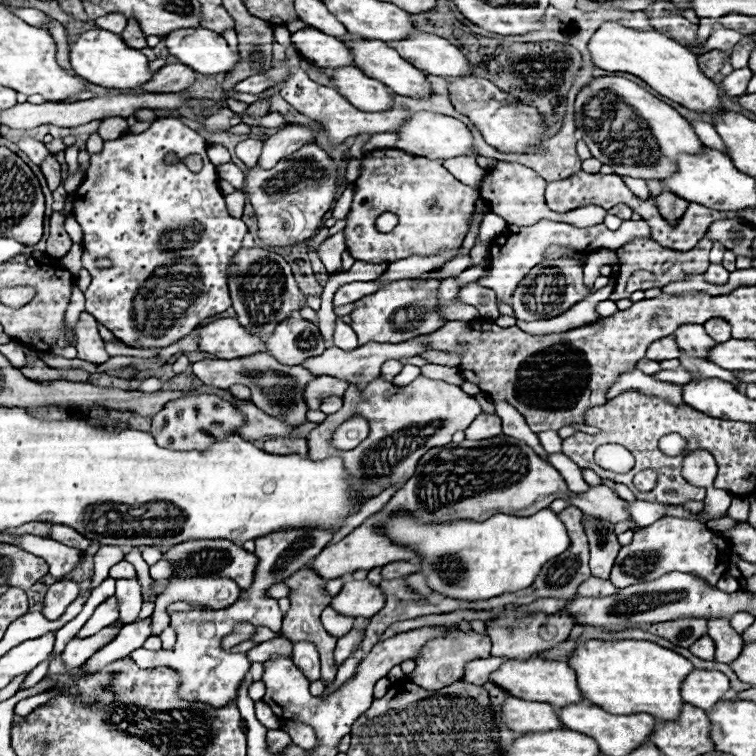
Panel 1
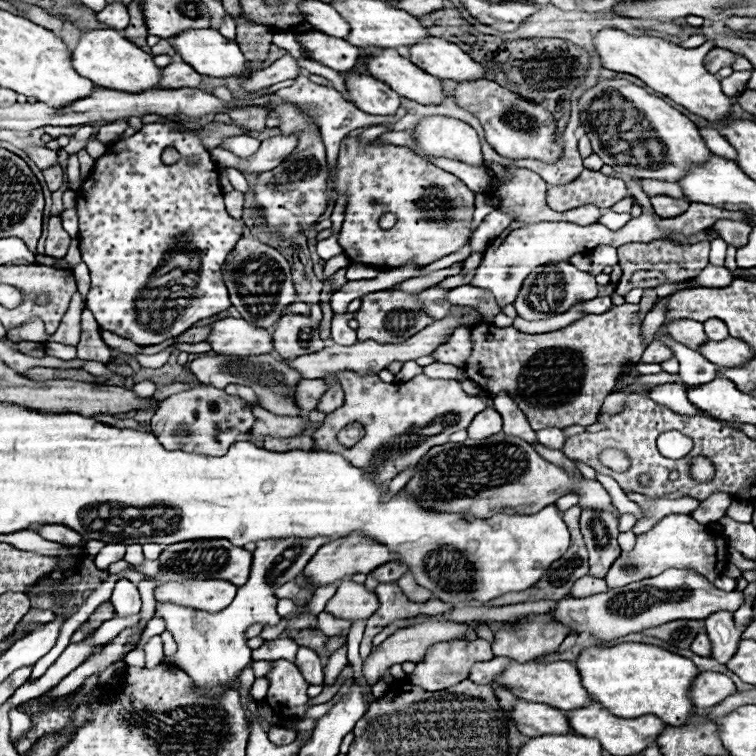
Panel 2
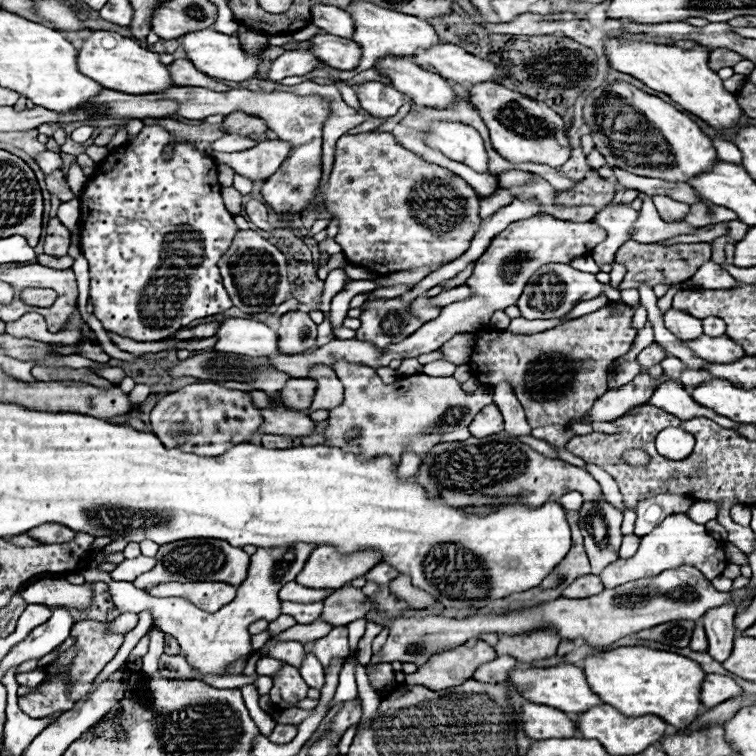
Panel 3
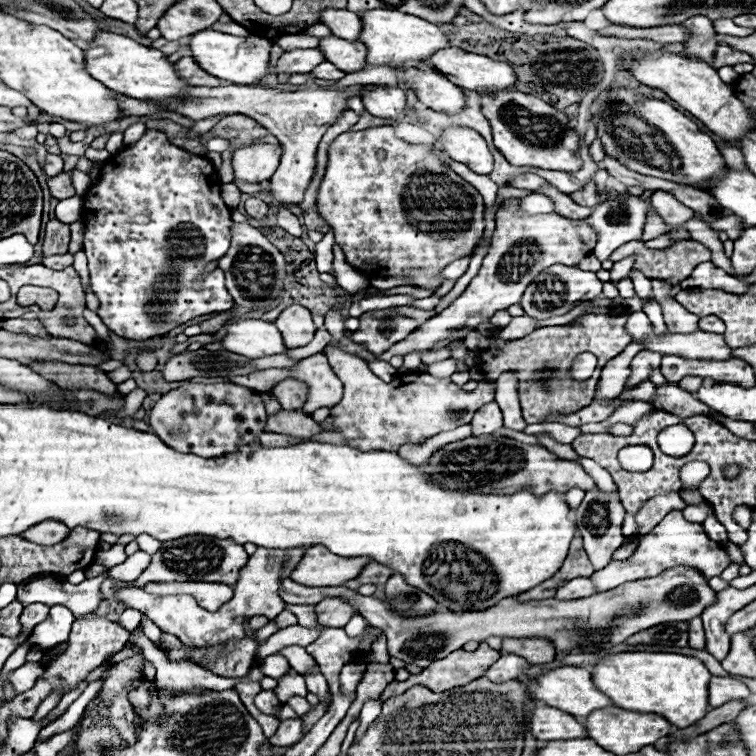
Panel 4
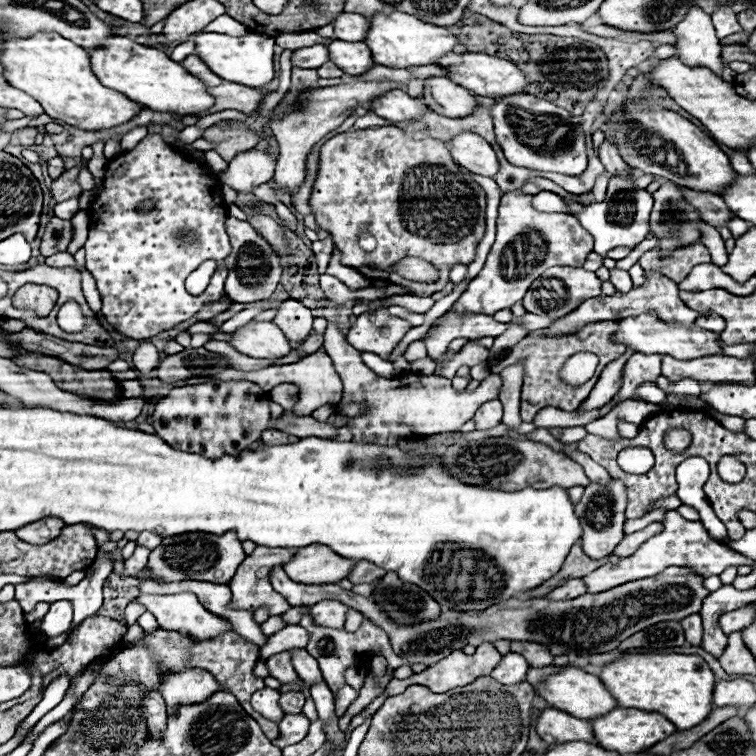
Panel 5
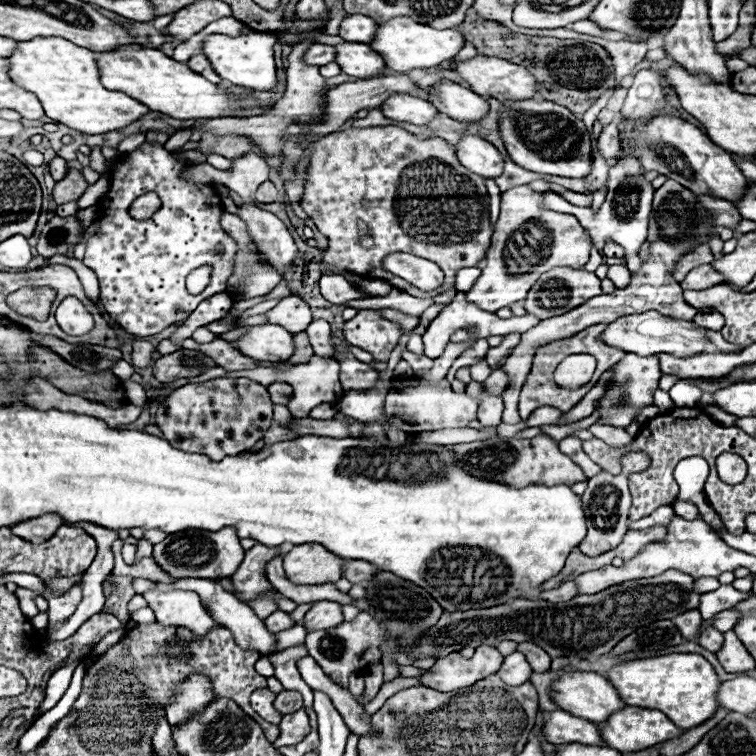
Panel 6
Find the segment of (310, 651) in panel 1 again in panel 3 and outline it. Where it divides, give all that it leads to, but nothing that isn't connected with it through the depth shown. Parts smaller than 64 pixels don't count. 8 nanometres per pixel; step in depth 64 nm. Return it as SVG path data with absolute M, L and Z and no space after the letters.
M312 652L304 654L302 666L300 666L300 674L306 680L308 686L312 688L322 688L324 686L324 672L322 672L322 664L318 662L318 658Z

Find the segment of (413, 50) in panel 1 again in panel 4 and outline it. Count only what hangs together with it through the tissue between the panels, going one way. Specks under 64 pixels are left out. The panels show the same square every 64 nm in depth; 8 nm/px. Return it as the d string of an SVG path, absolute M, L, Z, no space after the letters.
M456 46L442 48L422 62L436 68L444 76L452 76L452 82L466 90L496 92L506 90L516 82L516 76L506 62L496 62L480 54L464 52Z

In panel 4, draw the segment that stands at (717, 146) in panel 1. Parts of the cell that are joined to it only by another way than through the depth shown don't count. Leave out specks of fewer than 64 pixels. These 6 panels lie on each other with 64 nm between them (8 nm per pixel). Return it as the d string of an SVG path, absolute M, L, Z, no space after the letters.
M720 142L720 144L718 144L718 150L720 150L720 154L724 156L726 166L738 168L738 170L744 170L744 168L746 168L746 166L744 166L744 156L742 156L740 148L736 148L734 144L730 144L730 142Z

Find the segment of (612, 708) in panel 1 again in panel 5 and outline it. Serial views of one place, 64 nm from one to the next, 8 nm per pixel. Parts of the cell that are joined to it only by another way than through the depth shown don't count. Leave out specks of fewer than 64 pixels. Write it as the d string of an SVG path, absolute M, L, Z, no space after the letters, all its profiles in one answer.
M626 654L600 668L600 682L610 690L622 708L660 712L678 730L700 724L712 712L714 674L708 664L694 654Z

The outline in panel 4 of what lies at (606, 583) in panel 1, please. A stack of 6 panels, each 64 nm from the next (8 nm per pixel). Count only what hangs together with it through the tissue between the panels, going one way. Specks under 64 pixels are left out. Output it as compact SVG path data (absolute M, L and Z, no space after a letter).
M574 578L556 592L556 598L564 598L564 600L586 598L588 594L596 594L596 592L598 590L596 590L596 586L594 586L594 582L590 578Z

